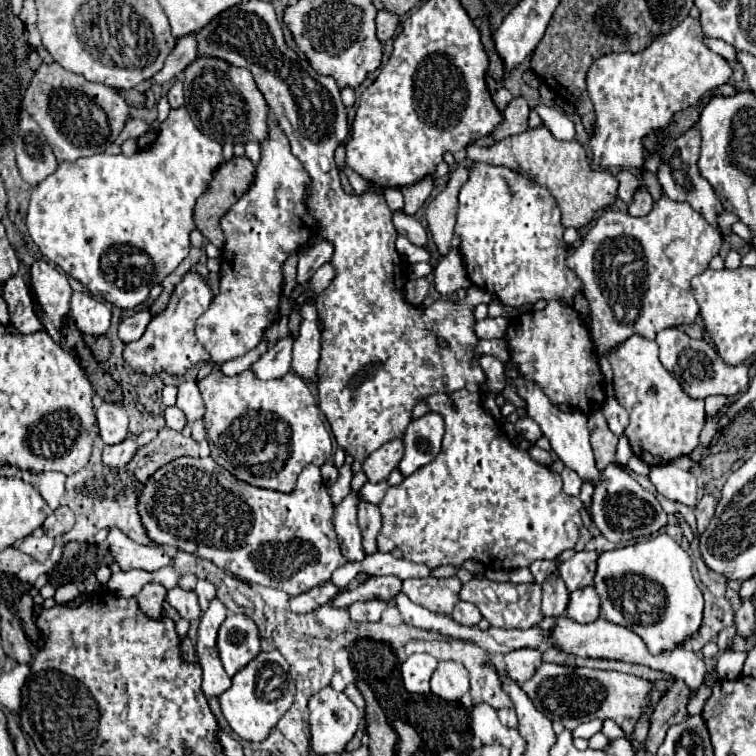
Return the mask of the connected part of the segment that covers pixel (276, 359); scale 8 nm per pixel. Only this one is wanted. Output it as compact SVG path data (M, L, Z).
M282 338L276 342L276 346L272 346L254 366L252 370L256 372L256 376L260 380L270 380L270 378L280 378L290 370L290 362L292 362L292 344L294 338Z

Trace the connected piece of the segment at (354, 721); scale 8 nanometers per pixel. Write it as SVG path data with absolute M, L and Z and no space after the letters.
M332 686L322 688L318 694L310 698L310 734L312 734L312 750L316 754L330 754L330 752L344 752L346 744L352 740L352 736L358 730L358 724L362 720L362 712L354 706L354 702L344 694L336 692Z

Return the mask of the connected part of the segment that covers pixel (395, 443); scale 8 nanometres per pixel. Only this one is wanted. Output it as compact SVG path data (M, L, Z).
M396 438L396 440L390 440L386 442L384 446L380 446L376 452L372 452L362 470L364 474L368 476L368 482L370 484L378 484L382 480L388 478L388 474L398 466L398 462L402 460L402 454L404 454L404 448L402 448L402 438Z

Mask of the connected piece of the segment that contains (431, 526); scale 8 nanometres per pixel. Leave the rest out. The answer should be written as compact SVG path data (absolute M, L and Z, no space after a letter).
M458 390L454 394L428 396L432 412L444 414L446 434L442 452L426 466L404 478L402 484L390 486L384 500L378 504L382 514L382 528L378 532L378 550L392 552L400 548L406 560L426 564L430 570L438 566L460 566L464 560L478 560L486 568L512 570L530 566L536 560L556 558L568 548L576 546L580 520L580 498L564 496L560 474L534 462L528 452L510 444L498 422L482 406L480 394Z

